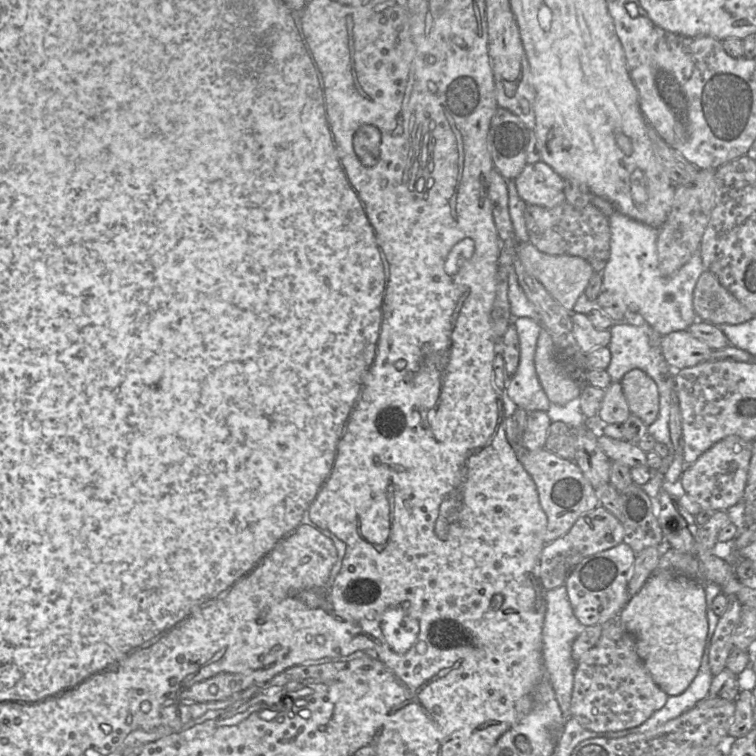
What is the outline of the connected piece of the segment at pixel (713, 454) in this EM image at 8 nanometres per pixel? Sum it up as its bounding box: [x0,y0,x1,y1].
[680,436,752,511]

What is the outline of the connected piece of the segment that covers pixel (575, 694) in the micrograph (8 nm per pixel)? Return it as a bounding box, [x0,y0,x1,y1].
[570,617,668,732]

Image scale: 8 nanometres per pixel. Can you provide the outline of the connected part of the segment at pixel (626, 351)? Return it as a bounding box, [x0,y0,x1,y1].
[590,194,704,499]

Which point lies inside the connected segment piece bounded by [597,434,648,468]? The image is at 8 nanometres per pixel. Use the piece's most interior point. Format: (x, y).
(620, 450)

